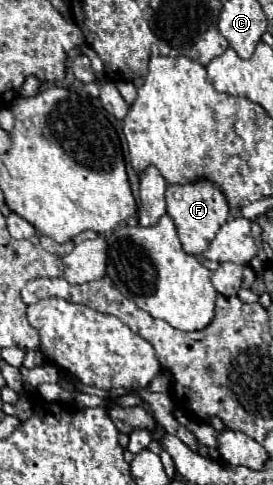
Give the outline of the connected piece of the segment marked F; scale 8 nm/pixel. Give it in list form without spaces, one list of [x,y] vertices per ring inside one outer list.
[[[199,179],[195,183],[185,183],[185,185],[167,185],[165,197],[167,197],[167,213],[175,221],[183,249],[187,253],[201,255],[207,249],[209,241],[217,235],[217,229],[229,217],[229,205],[223,189],[209,179]]]

